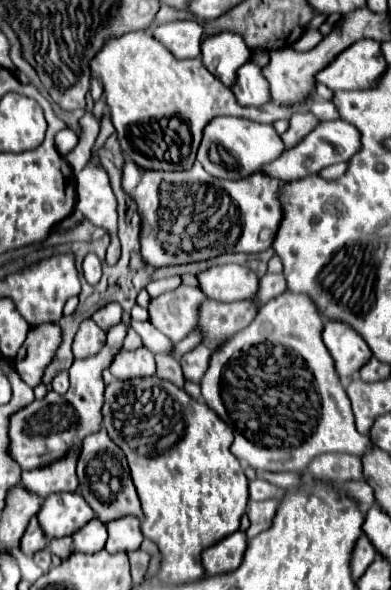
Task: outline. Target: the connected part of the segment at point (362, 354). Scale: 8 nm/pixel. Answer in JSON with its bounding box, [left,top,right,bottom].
[322,320,372,384]

